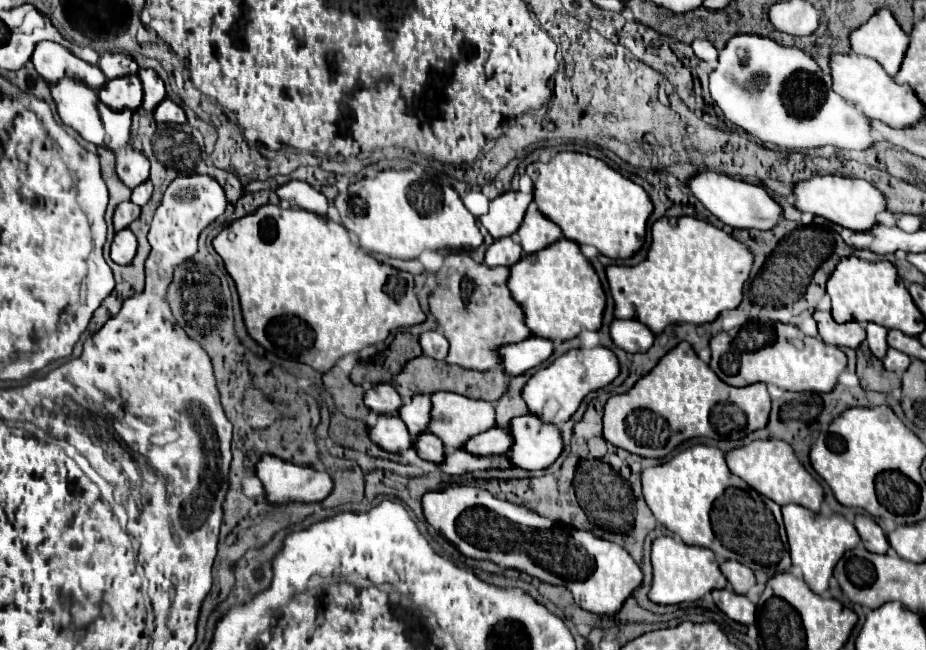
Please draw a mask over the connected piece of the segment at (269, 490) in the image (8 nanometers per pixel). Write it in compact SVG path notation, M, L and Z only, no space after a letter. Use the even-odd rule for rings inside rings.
M264 454L256 464L256 476L264 484L266 502L272 506L290 504L290 502L320 502L332 490L332 478L326 470L316 470L312 466L296 466L288 460L282 460L272 454Z

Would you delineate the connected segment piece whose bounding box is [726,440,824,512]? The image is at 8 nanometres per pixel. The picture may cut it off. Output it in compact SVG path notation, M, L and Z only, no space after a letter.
M754 440L746 446L734 448L726 452L726 464L732 474L740 476L742 480L748 482L748 486L752 486L756 492L774 500L780 506L792 502L812 512L820 510L824 498L822 486L812 478L812 474L806 472L806 468L794 456L792 448L788 448L788 444L784 444L782 440Z

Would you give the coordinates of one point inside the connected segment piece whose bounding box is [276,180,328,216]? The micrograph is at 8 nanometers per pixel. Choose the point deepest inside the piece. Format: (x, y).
(300, 194)

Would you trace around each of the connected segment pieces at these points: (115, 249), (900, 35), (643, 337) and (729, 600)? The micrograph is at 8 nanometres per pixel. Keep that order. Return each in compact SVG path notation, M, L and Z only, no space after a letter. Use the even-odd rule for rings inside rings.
M124 228L124 230L116 232L116 236L114 236L110 256L116 264L130 264L134 254L136 254L136 246L138 246L136 236L132 234L132 230Z
M878 10L866 24L850 34L856 54L878 60L888 76L896 76L908 50L908 34L888 10Z
M612 320L610 338L626 352L646 352L654 342L654 334L638 320Z
M722 588L722 590L712 590L712 598L714 598L714 604L728 618L732 618L740 624L752 624L754 622L756 606L746 596L740 596L728 588Z

